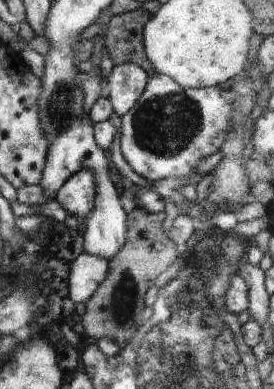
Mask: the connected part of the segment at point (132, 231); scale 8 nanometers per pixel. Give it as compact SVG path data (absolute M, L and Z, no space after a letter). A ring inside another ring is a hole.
M132 207L128 216L129 231L128 241L124 248L113 259L108 261L108 276L105 277L100 288L87 303L85 303L85 315L81 318L88 341L97 341L107 337L117 341L119 345L126 346L132 343L138 336L139 326L136 321L141 319L145 306L145 293L153 286L154 280L176 261L178 251L177 244L167 238L163 231L162 223L166 219L166 213L148 213L139 207Z

